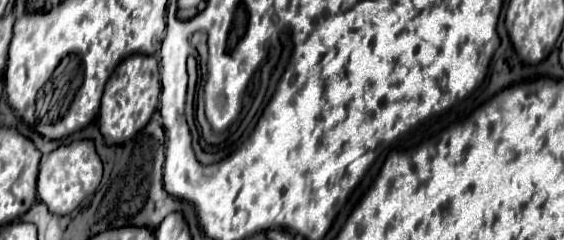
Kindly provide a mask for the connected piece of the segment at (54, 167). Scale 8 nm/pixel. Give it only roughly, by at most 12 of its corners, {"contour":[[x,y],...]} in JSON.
{"contour":[[93,141],[41,159],[37,193],[69,215],[99,187]]}

